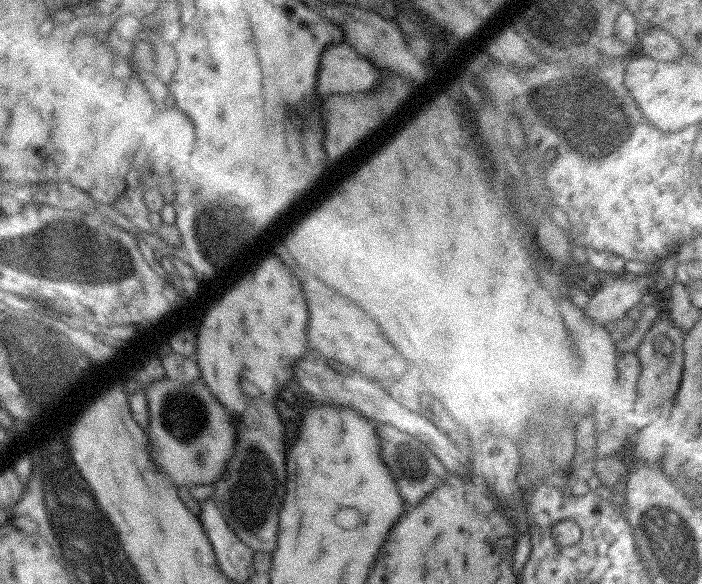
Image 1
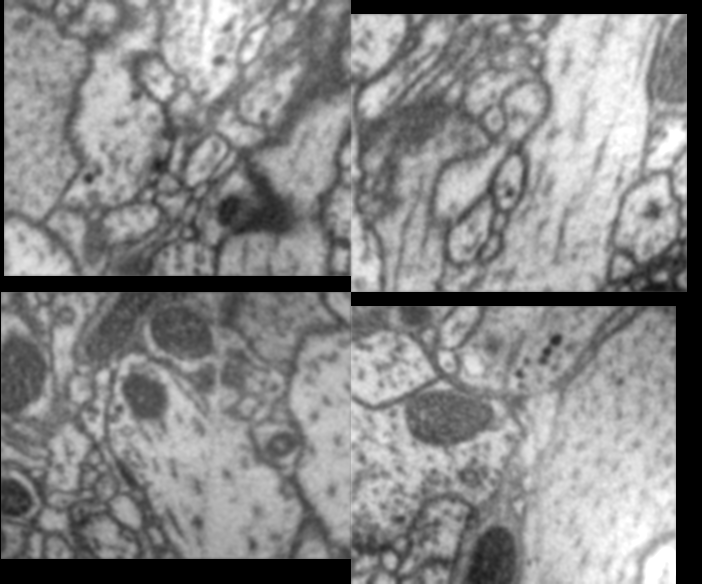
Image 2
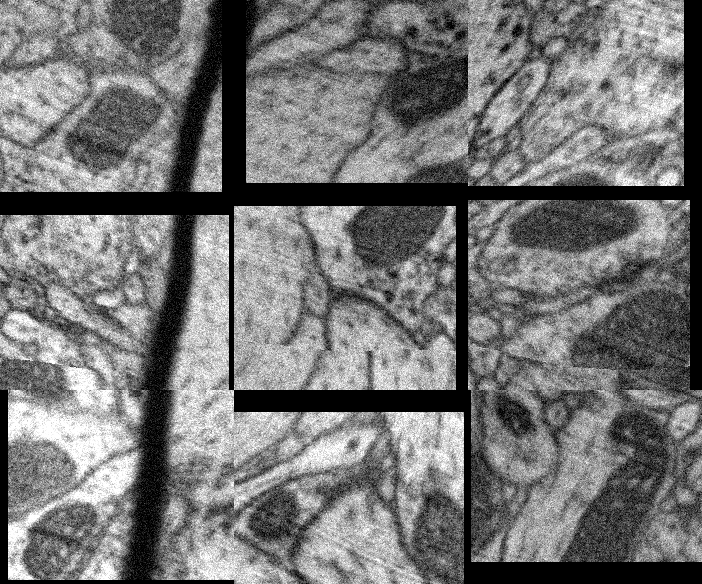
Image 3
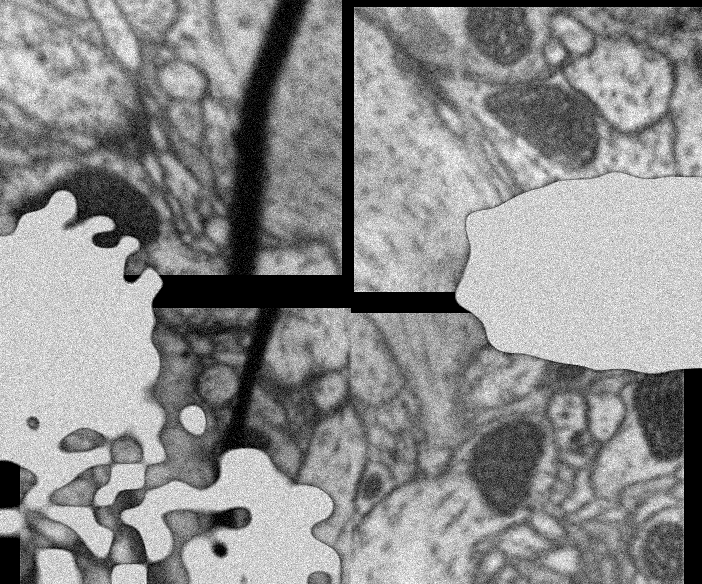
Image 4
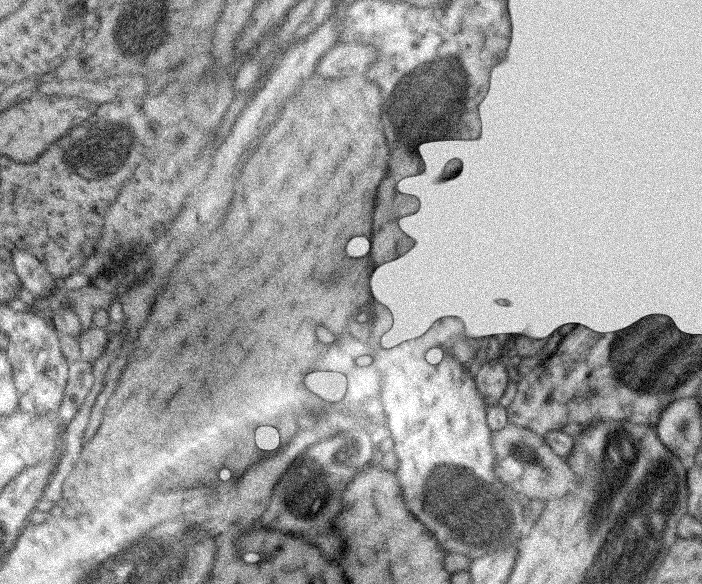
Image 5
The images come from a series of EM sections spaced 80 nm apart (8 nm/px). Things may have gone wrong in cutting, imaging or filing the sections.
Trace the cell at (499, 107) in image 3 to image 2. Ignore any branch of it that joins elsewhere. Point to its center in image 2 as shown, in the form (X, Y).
(154, 76)

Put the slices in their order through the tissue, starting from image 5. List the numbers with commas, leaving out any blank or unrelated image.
5, 3, 1, 4, 2

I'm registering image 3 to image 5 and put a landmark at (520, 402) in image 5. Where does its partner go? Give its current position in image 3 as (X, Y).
(513, 389)

